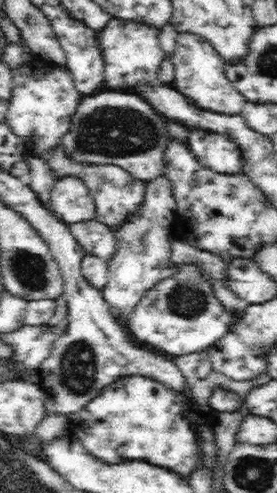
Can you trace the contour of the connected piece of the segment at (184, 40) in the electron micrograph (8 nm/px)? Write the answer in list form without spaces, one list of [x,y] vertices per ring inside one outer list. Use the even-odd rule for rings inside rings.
[[[182,31],[177,37],[177,47],[170,60],[174,67],[171,86],[188,97],[193,105],[227,115],[241,113],[243,105],[248,102],[247,98],[243,97],[231,80],[227,79],[223,56],[217,52],[211,42],[193,32]]]

